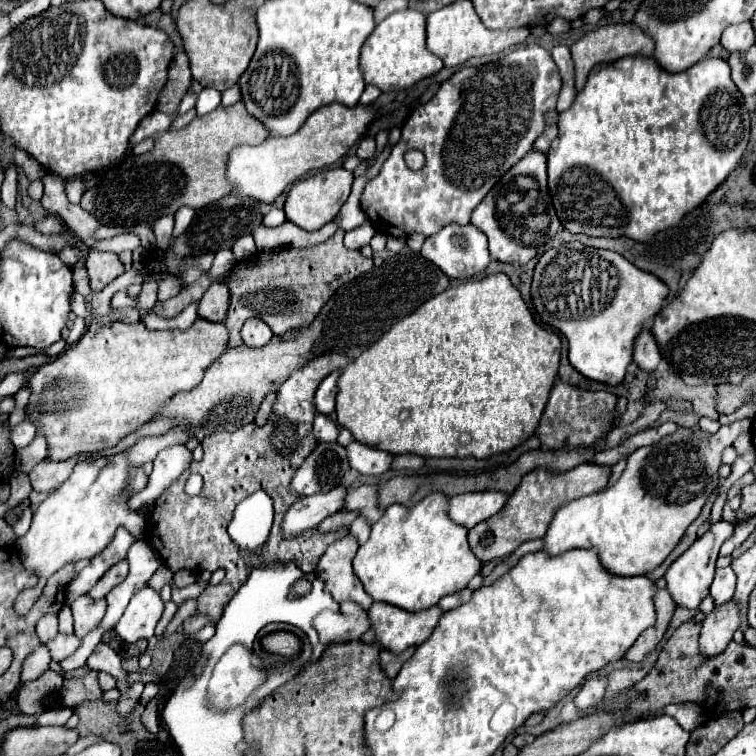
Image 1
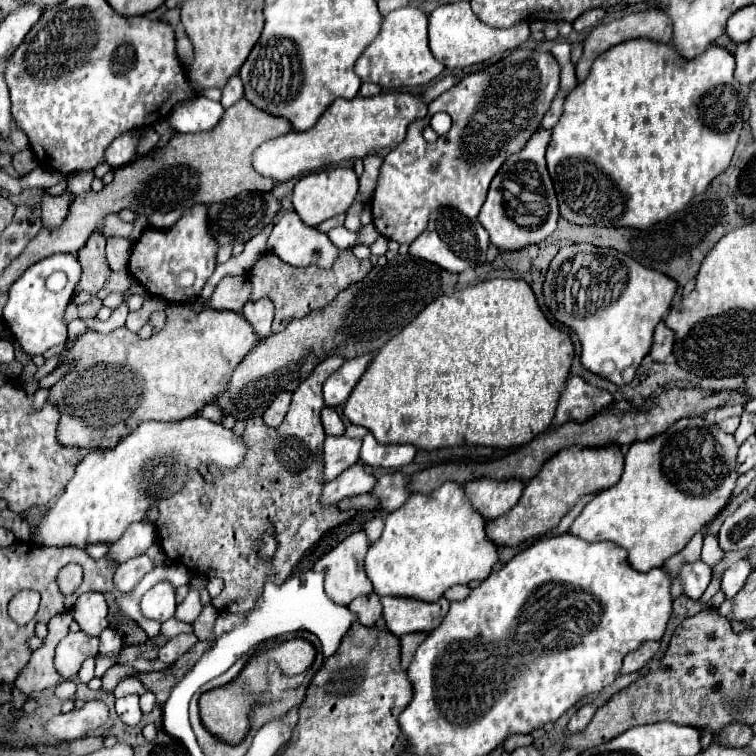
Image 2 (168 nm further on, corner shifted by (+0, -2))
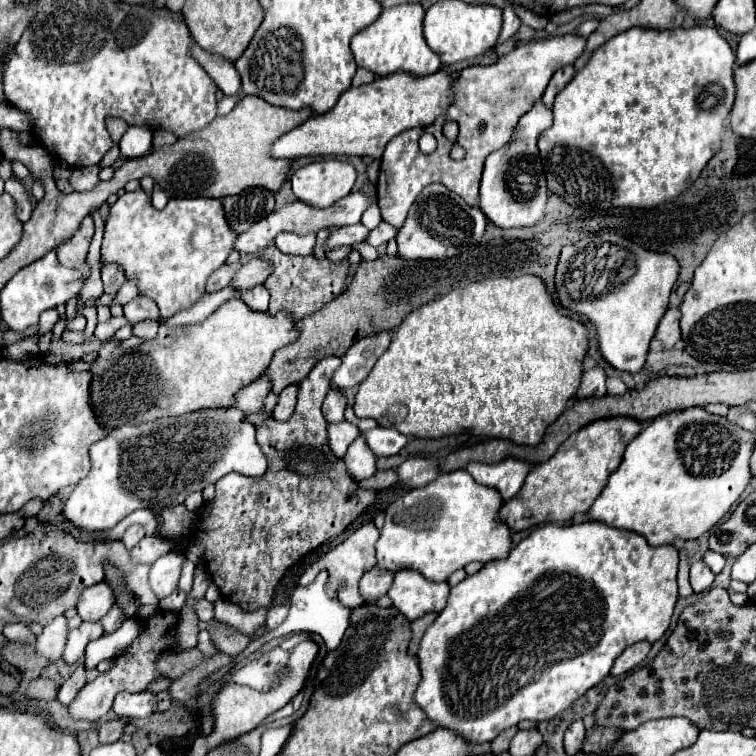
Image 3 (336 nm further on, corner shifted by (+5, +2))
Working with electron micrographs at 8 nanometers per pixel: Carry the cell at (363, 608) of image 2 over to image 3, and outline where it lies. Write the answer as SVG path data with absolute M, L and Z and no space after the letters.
M380 568L368 570L360 580L360 594L364 598L364 604L372 604L378 598L386 596L386 592L392 584L392 578L394 578L394 574L386 572L386 570L380 570Z

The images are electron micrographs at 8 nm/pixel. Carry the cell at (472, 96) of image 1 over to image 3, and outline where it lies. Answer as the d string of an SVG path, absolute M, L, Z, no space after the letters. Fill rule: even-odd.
M564 34L556 38L534 40L514 48L510 54L498 58L490 66L468 66L460 72L460 78L452 84L452 104L448 110L426 128L410 128L386 146L386 152L380 160L380 178L376 182L376 196L382 220L392 224L396 230L402 228L410 206L424 186L432 182L444 184L448 190L456 192L466 204L478 206L478 188L482 178L484 160L490 152L502 148L518 124L518 120L542 100L542 94L554 76L554 72L566 64L572 64L586 46L586 40L576 34ZM446 120L454 120L460 126L456 142L450 142L442 134ZM430 132L436 136L438 146L432 154L424 154L418 148L418 138ZM454 144L460 144L466 150L462 160L452 160L450 150Z

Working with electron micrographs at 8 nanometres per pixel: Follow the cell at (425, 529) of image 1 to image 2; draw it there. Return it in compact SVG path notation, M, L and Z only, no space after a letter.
M447 482L429 494L415 492L407 500L407 504L387 514L381 538L369 546L369 552L365 556L365 570L369 580L373 582L373 590L379 596L409 596L425 602L435 602L445 594L447 588L455 584L485 580L491 574L493 564L499 560L497 546L491 544L485 534L485 524L487 520L483 520L483 516L471 506L465 488L457 482Z

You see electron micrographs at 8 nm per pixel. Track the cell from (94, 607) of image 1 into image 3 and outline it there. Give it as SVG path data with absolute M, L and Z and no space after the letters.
M100 582L86 588L80 594L76 610L84 622L98 622L112 606L114 606L114 596L110 586L106 582Z

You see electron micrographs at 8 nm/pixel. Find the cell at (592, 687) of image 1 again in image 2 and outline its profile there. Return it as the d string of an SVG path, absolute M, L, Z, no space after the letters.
M585 704L585 706L581 706L575 714L573 714L573 718L569 720L569 732L581 732L583 728L587 728L587 724L591 722L591 718L593 718L593 714L595 714L595 706L593 704Z

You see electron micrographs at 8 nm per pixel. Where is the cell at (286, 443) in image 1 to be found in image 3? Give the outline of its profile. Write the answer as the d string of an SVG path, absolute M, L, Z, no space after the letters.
M322 358L300 382L292 418L278 424L260 424L256 428L256 440L268 458L268 470L264 476L255 478L233 472L218 480L210 514L206 516L206 520L192 520L190 526L186 526L182 520L182 516L186 514L184 504L170 506L160 512L160 536L168 540L192 538L190 542L200 542L204 546L206 570L212 582L220 588L222 598L240 606L244 612L268 608L274 596L274 588L284 572L312 548L342 534L348 524L354 522L366 510L366 506L374 502L376 492L358 488L358 484L354 484L354 480L346 474L344 462L332 456L332 452L328 456L328 424L320 412L320 406L330 390L330 376L338 366L340 358Z

